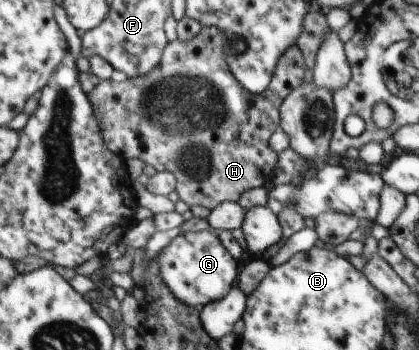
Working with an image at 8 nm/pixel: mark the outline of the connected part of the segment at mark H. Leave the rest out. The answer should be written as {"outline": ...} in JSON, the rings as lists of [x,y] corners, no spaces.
{"outline":[[[202,27],[200,33],[190,39],[190,41],[180,41],[176,38],[174,41],[168,42],[168,45],[164,48],[160,63],[156,65],[151,72],[146,73],[142,77],[127,78],[122,82],[115,82],[109,79],[108,81],[101,81],[98,85],[95,85],[94,89],[87,94],[88,101],[92,103],[92,109],[96,109],[96,119],[100,121],[100,129],[104,137],[104,145],[112,151],[120,155],[125,161],[129,158],[138,158],[144,161],[148,165],[152,165],[156,171],[168,171],[174,175],[177,179],[176,191],[178,192],[179,199],[185,201],[190,207],[194,205],[202,205],[213,210],[220,203],[229,201],[237,202],[240,199],[242,193],[250,188],[262,187],[267,185],[268,182],[272,182],[274,167],[276,167],[276,161],[278,154],[274,153],[269,146],[270,136],[274,133],[276,127],[280,125],[280,106],[285,97],[292,89],[296,89],[298,85],[302,85],[304,82],[304,75],[306,75],[306,61],[303,57],[303,53],[297,45],[292,45],[288,54],[285,57],[280,58],[274,70],[270,85],[264,93],[253,94],[248,90],[238,88],[236,79],[228,67],[226,55],[232,52],[240,52],[244,49],[245,45],[241,40],[228,41],[228,37],[224,37],[218,29],[213,27]]]}

